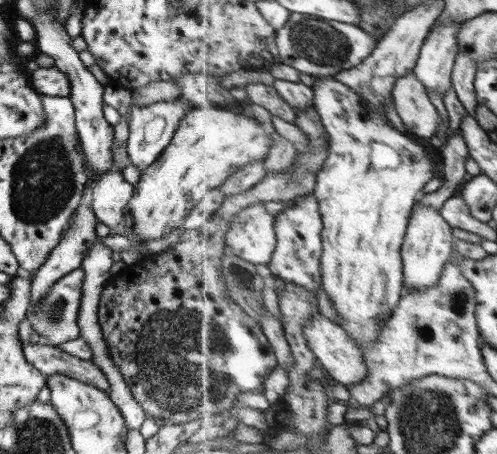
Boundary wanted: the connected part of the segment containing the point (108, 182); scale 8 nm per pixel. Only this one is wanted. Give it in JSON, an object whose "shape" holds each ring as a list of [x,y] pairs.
{"shape":[[[120,172],[93,176],[89,182],[88,200],[99,222],[109,226],[111,234],[126,235],[124,208],[133,194],[133,187]]]}

